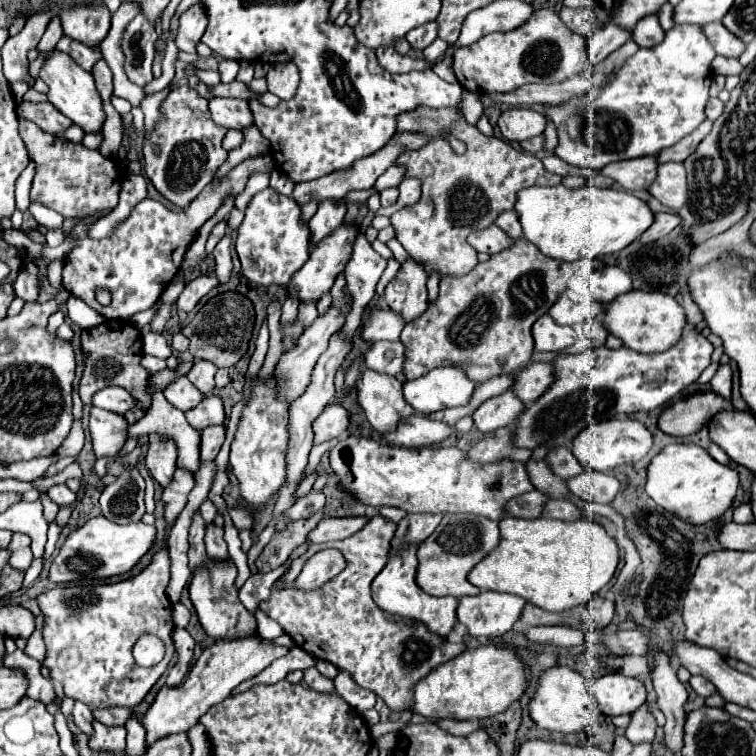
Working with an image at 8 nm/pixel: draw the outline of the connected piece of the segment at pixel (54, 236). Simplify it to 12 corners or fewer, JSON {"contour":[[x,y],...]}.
{"contour":[[61,227],[49,229],[47,245],[59,247],[65,241]]}

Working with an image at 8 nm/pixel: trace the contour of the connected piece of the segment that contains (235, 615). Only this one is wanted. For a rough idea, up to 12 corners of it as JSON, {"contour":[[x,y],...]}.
{"contour":[[207,561],[189,583],[205,633],[235,641],[257,633],[233,587],[231,561]]}

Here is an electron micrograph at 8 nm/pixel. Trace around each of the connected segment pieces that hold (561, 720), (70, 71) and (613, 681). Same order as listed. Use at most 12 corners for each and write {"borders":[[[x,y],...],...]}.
{"borders":[[[569,667],[543,673],[529,715],[553,733],[597,723],[597,701]],[[53,51],[39,77],[49,101],[85,133],[101,133],[93,75]],[[615,671],[595,681],[603,715],[645,703],[641,681]]]}

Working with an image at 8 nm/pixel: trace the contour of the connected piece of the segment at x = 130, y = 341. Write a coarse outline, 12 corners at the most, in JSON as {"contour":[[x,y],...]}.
{"contour":[[129,321],[81,333],[89,351],[79,395],[119,385],[147,411],[147,371]]}

